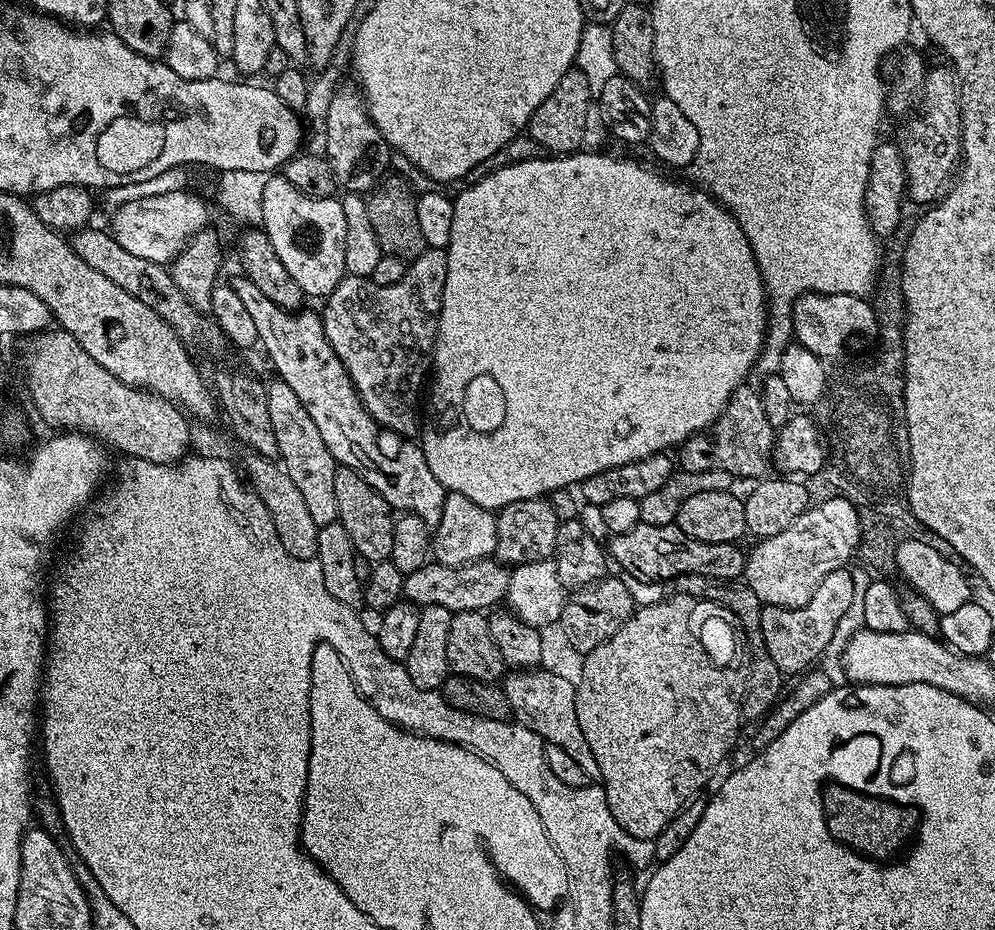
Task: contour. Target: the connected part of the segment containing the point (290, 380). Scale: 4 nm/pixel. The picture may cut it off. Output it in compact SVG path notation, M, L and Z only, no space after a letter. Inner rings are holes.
M247 278L239 279L233 279L231 286L238 294L238 298L242 298L250 318L254 318L254 330L259 347L264 347L269 362L276 367L275 375L284 380L286 386L294 390L294 394L298 394L298 402L302 402L302 406L306 406L306 414L314 418L314 426L318 426L318 434L322 434L322 442L326 442L326 450L330 450L337 465L362 474L362 478L366 478L366 482L370 482L370 486L374 486L374 490L378 490L378 494L386 498L389 508L401 513L413 512L428 525L436 525L442 518L446 489L442 482L438 482L438 478L434 478L430 466L426 466L424 450L415 439L399 436L389 428L381 428L376 419L364 409L352 380L344 370L344 364L338 358L338 354L334 354L326 338L323 319L317 313L315 316L312 312L304 312L305 310L288 312L284 308L279 308L274 302L270 302L270 298L266 298L266 294L262 294L262 290L258 290L258 286L254 286L254 282Z

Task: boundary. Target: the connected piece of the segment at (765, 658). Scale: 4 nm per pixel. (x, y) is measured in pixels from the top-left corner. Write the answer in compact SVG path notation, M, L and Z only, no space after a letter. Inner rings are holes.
M702 574L675 576L670 581L670 588L677 596L696 596L699 600L712 600L715 604L721 604L735 614L737 622L740 623L744 631L744 639L750 653L750 671L744 687L744 701L740 704L740 715L745 721L753 720L753 722L765 717L780 700L782 696L780 687L783 686L786 676L778 666L774 666L774 658L770 658L764 645L762 626L760 625L762 605L758 594L754 594L754 590L750 590L748 585L743 582L721 582Z

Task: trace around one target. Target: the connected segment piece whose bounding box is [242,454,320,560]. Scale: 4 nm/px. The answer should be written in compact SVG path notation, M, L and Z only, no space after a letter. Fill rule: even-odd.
M259 454L245 455L243 475L253 492L257 492L270 514L270 522L274 522L274 530L282 542L282 546L294 558L313 559L318 550L319 527L310 518L310 510L298 491L298 486L290 479L290 474L275 459Z

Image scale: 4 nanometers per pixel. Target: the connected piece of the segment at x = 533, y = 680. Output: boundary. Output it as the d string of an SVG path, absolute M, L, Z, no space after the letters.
M512 670L503 677L502 687L512 707L512 716L534 730L534 734L543 738L545 744L562 746L562 750L566 750L566 754L570 754L570 758L574 758L574 762L578 762L578 766L586 770L588 777L599 777L598 762L594 762L594 750L590 750L590 742L586 742L582 726L578 726L575 683L556 672L540 671Z

